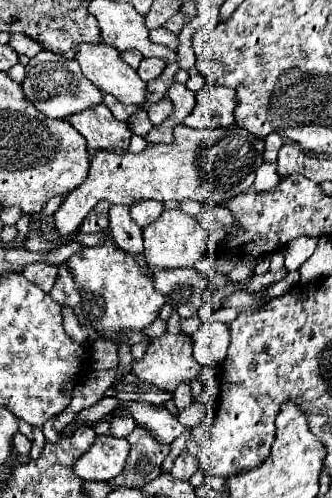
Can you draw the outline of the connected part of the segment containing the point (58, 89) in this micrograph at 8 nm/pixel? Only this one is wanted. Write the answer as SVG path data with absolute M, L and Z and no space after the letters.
M41 50L37 56L29 60L25 66L25 80L21 82L25 98L35 104L35 108L47 118L67 118L71 114L79 114L91 106L101 104L103 92L95 88L79 70L75 60L63 58L51 50Z

